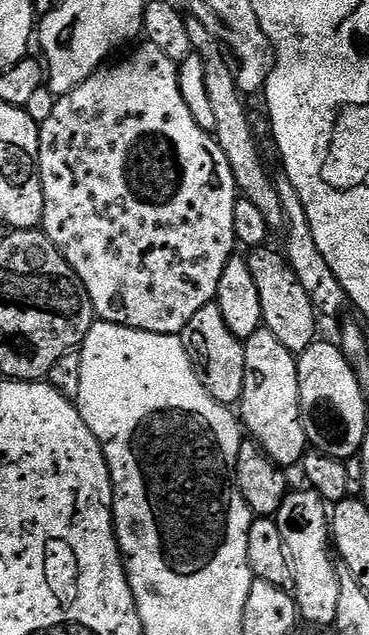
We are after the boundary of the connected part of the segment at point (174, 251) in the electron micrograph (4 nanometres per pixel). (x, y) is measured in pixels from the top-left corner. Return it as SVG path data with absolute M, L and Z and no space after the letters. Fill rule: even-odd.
M142 42L142 47L134 46L126 59L118 63L110 62L102 66L87 81L83 81L71 93L57 99L55 109L51 109L51 117L39 124L39 169L43 185L43 217L41 227L45 236L59 249L59 253L75 269L79 281L87 289L93 302L93 310L98 320L123 325L131 329L139 329L147 333L180 336L185 330L187 321L199 313L217 298L219 277L223 277L223 269L227 269L227 261L234 258L235 244L235 205L239 198L237 182L231 173L231 165L227 165L227 157L223 157L223 149L219 149L217 140L210 132L202 129L191 117L191 109L187 109L187 101L183 101L183 93L179 89L178 64L167 57L167 53L155 49L155 45Z

